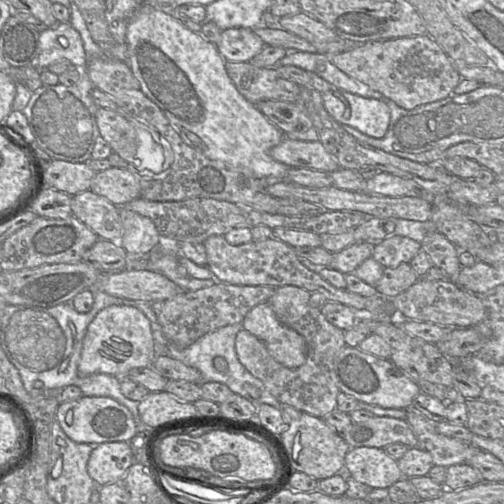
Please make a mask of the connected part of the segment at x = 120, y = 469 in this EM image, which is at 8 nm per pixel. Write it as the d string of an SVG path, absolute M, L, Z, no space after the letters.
M104 442L93 446L87 472L101 486L121 479L134 462L129 442Z

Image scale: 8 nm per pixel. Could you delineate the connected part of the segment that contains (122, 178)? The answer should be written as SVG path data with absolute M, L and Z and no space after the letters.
M111 167L96 172L90 190L121 207L140 197L140 179L128 169Z

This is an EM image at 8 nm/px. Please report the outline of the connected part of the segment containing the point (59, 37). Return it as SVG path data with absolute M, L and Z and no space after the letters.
M58 23L39 34L36 67L47 69L58 60L69 60L79 69L85 68L88 63L81 36L70 23Z

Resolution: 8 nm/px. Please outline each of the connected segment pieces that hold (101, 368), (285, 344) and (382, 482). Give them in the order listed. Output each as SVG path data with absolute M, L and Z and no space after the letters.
M111 305L99 311L88 325L77 373L80 378L95 373L110 374L121 383L129 370L150 366L155 357L155 343L149 319L135 307Z
M268 302L253 307L241 323L242 329L260 339L270 355L283 366L296 369L305 363L307 344L304 337L282 324Z
M374 447L350 448L344 459L344 471L347 476L373 489L388 489L402 478L398 460L387 454L384 449Z

